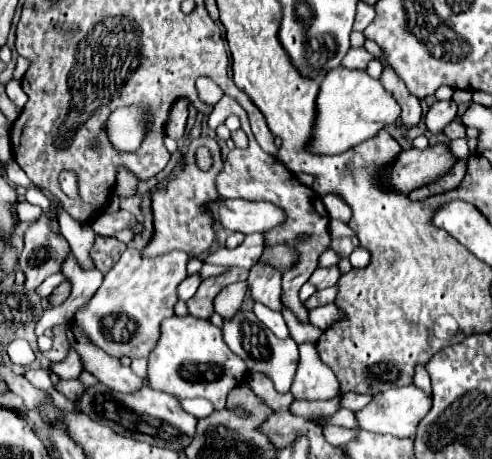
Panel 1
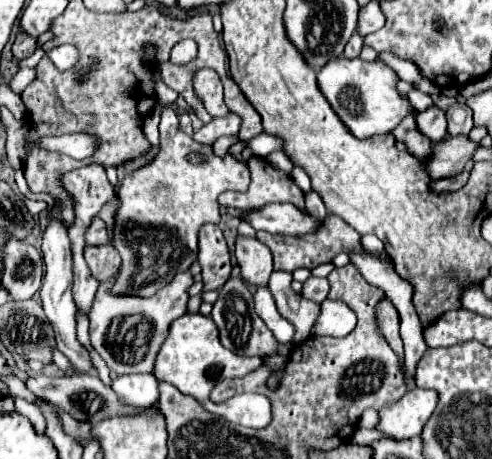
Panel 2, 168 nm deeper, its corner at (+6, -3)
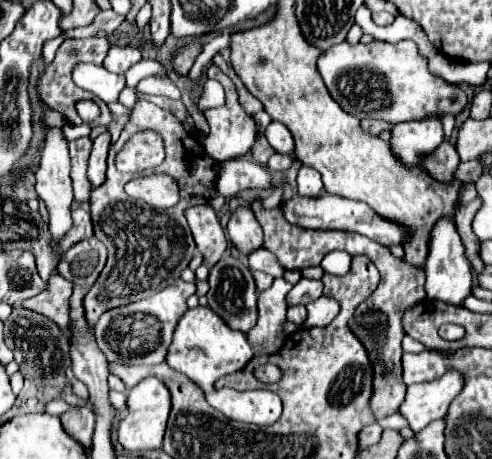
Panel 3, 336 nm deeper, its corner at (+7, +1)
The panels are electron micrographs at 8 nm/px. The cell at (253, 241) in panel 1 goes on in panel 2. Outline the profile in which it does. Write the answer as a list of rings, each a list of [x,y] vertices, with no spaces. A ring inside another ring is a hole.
[[[368,234],[361,238],[362,247],[367,251],[383,251],[384,243],[374,234]]]

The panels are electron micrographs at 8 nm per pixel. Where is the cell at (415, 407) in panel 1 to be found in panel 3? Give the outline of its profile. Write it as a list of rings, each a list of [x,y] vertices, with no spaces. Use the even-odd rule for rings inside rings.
[[[449,370],[441,380],[411,384],[399,408],[399,414],[405,416],[413,432],[419,432],[429,422],[445,416],[449,402],[461,392],[461,386],[461,374],[457,374],[455,370]]]

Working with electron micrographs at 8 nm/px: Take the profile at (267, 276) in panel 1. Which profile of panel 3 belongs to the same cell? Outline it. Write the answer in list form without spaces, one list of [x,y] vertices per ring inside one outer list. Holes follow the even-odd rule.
[[[237,208],[231,214],[231,220],[227,224],[227,234],[231,238],[231,244],[243,256],[249,256],[251,252],[263,248],[263,230],[249,208]]]

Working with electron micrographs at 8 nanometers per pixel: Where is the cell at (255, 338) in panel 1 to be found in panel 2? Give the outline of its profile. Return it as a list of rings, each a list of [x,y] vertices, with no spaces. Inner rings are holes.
[[[230,276],[228,282],[218,290],[218,300],[212,306],[212,320],[216,322],[220,330],[220,342],[224,348],[230,348],[236,354],[242,356],[266,356],[266,354],[280,354],[288,356],[290,354],[290,344],[282,346],[274,340],[262,318],[254,312],[254,302],[252,302],[252,290],[250,286],[240,278],[240,276]]]

